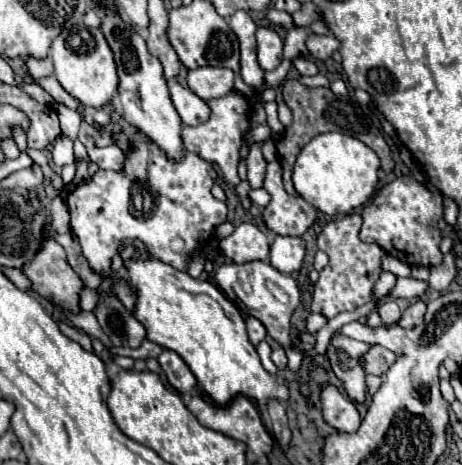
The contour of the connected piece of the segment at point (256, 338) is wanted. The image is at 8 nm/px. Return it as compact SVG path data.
M255 319L255 323L247 325L247 333L249 333L249 341L253 347L257 347L265 337L267 337L267 331L263 327L263 323L259 323L259 319Z

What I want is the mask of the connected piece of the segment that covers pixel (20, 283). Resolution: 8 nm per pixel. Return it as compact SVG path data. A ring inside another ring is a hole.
M1 267L3 273L23 291L31 291L31 281L27 279L27 275L23 275L23 271L17 271L17 269L7 269L7 267Z

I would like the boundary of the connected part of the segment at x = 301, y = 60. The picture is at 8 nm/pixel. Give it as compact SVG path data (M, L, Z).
M297 57L297 59L293 61L293 67L295 67L301 75L317 75L315 63L313 63L311 59L307 59L307 57Z

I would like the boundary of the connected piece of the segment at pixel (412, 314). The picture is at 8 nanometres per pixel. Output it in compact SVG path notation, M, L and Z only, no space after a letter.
M418 300L415 305L411 305L409 309L405 309L403 315L401 315L401 319L397 323L393 323L393 325L399 325L399 327L404 329L411 329L420 325L424 321L426 310L427 304L425 301Z

